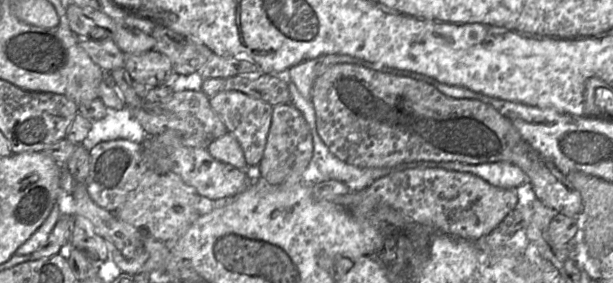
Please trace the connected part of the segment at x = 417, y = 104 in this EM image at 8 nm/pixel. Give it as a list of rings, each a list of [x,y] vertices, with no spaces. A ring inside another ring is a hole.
[[[341,63],[330,66],[316,78],[311,102],[319,137],[333,155],[347,164],[382,168],[412,161],[459,161],[468,164],[506,161],[527,174],[536,197],[546,206],[568,216],[579,216],[583,212],[581,194],[566,175],[534,150],[508,118],[480,100],[448,97],[424,81]]]

